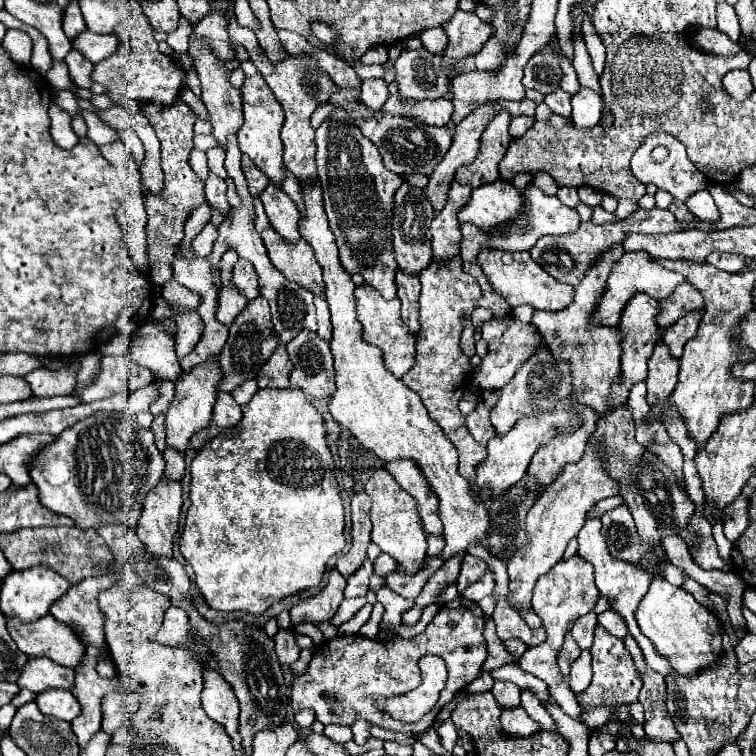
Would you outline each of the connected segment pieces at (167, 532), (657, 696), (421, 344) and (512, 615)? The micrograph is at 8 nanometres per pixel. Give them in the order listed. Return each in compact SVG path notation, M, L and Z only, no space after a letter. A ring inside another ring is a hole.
M162 478L162 482L148 492L140 524L136 526L136 536L150 556L172 556L172 542L180 524L180 508L180 482L166 482Z
M628 636L624 640L628 652L634 658L636 668L642 674L644 680L644 688L640 690L640 704L644 706L646 712L646 724L644 724L644 732L650 740L654 742L676 742L678 740L678 732L672 724L670 714L666 712L666 680L662 674L654 672L644 656L640 646L636 644L636 640L632 636Z
M460 256L442 262L434 260L434 264L430 264L420 274L420 282L422 282L422 292L420 292L422 328L420 328L420 338L416 342L416 364L402 380L408 388L420 394L424 406L428 408L430 418L442 428L442 432L456 446L460 454L458 472L466 480L472 480L472 476L476 476L476 464L486 456L486 448L472 438L464 422L464 416L458 410L458 402L472 378L470 358L460 350L460 334L464 330L464 318L470 318L470 314L478 306L476 302L482 296L482 288L474 276L462 270Z
M470 544L466 548L466 552L470 556L476 556L480 560L484 560L488 564L488 568L494 572L494 596L496 596L496 608L494 608L494 619L496 631L502 641L512 638L522 640L528 647L538 646L546 640L546 632L544 627L531 629L522 620L520 614L512 608L512 604L508 604L508 572L506 572L506 564L500 560L494 560L488 556L486 550L482 550L482 546L478 544Z

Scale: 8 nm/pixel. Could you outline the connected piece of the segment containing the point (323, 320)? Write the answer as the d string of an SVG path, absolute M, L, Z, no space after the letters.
M320 304L316 306L316 314L318 314L318 336L324 340L332 340L332 324L330 324L330 312L328 312L328 304Z

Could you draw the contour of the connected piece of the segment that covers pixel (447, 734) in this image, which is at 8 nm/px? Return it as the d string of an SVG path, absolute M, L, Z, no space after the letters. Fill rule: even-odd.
M446 720L438 730L438 736L440 736L440 744L444 750L452 752L452 748L456 746L456 726L452 724L452 720Z

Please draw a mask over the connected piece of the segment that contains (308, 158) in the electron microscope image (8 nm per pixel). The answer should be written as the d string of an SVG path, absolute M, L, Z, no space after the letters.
M308 52L300 56L286 56L284 60L274 64L274 74L266 78L270 90L274 92L276 100L284 108L284 128L280 132L282 142L284 142L284 164L286 168L300 180L308 180L316 176L316 164L314 164L314 154L316 154L316 144L312 144L314 128L310 126L310 116L320 104L326 104L328 98L338 90L338 86L330 80L326 72L320 70L316 58Z

